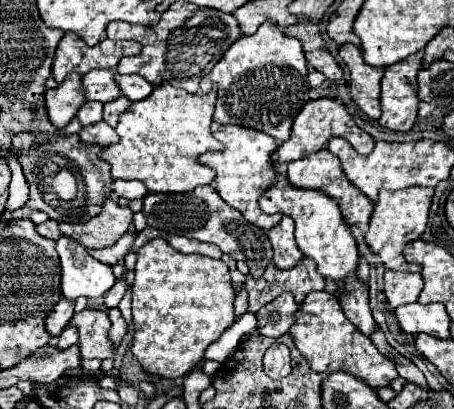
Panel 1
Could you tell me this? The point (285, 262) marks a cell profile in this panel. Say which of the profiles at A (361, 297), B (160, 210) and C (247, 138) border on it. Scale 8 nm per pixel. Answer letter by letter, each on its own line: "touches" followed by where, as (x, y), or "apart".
A: apart
B: touches (270, 245)
C: touches (275, 225)

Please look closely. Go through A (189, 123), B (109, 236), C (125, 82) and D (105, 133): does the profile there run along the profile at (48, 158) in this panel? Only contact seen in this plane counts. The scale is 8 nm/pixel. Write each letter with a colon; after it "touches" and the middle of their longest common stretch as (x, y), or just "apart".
A: touches (106, 161)
B: touches (88, 218)
C: apart
D: touches (87, 143)

